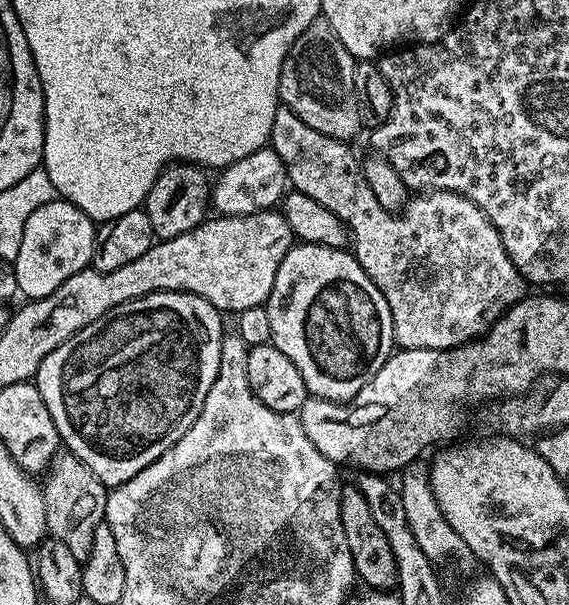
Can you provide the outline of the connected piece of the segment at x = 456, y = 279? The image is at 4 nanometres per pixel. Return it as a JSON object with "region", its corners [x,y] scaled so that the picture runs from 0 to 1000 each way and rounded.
{"region":[[[494,174],[487,180],[475,243],[501,273],[511,312],[545,324],[545,331],[559,331],[566,344],[587,350],[587,357],[612,375],[617,405],[626,405],[622,418],[629,436],[643,456],[657,463],[671,489],[678,489],[678,502],[685,502],[696,572],[707,579],[789,579],[856,552],[859,542],[924,486],[921,458],[903,443],[868,370],[861,370],[840,337],[782,314],[740,319],[696,352],[671,344],[657,317],[650,317],[650,304],[643,304],[634,263],[626,263],[612,241],[617,240],[610,233],[582,228],[545,212],[545,205],[531,205],[506,175]]]}

